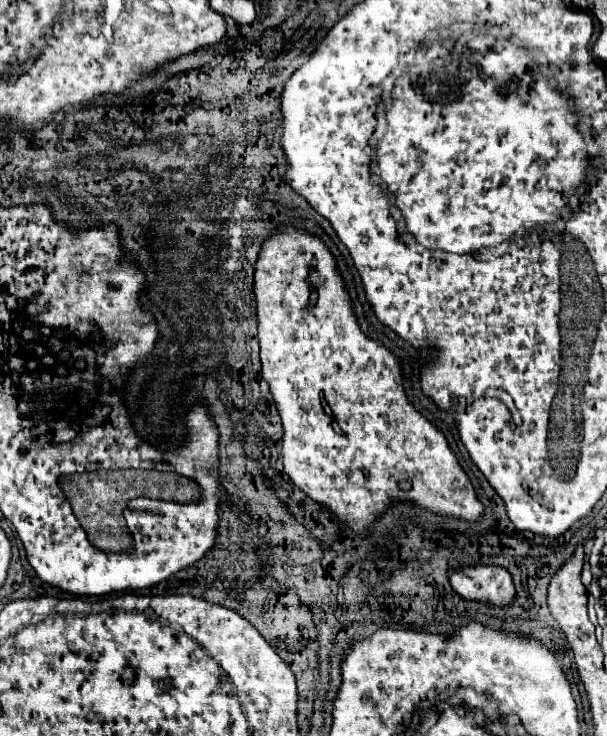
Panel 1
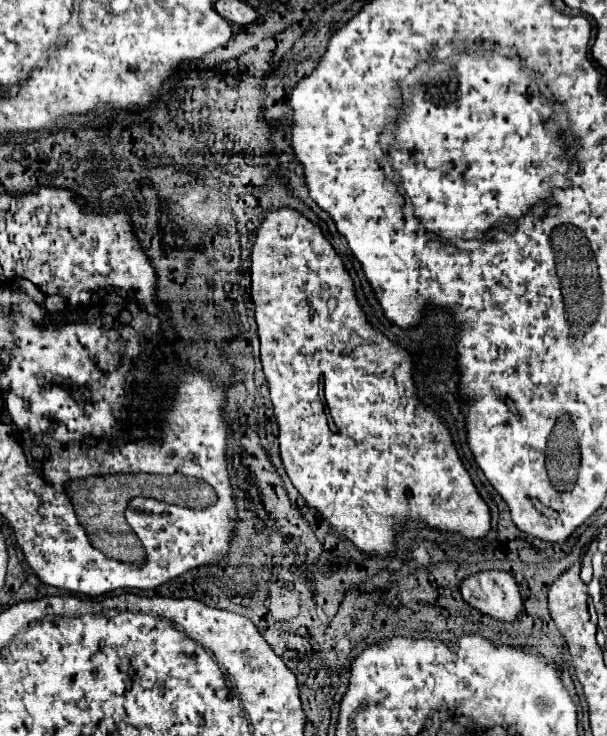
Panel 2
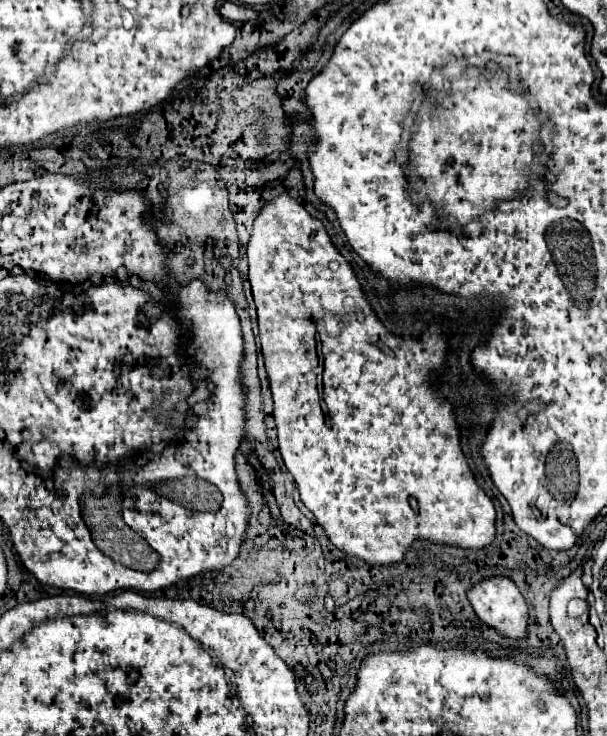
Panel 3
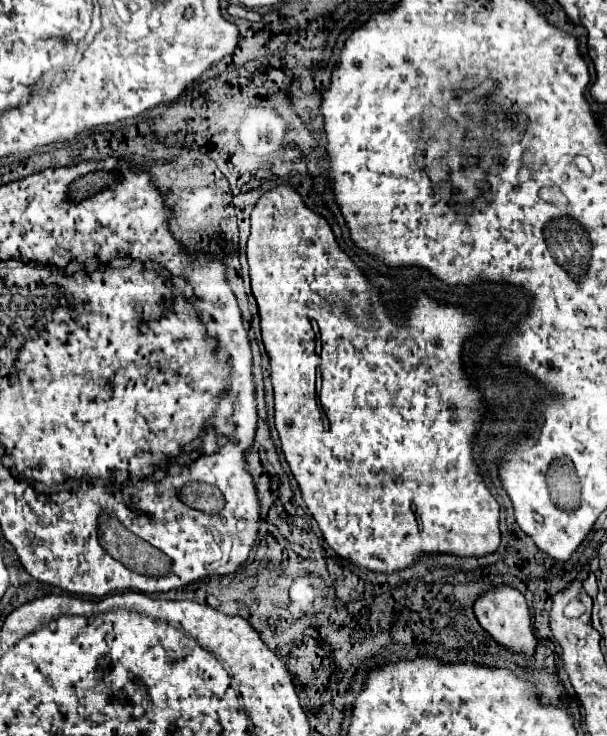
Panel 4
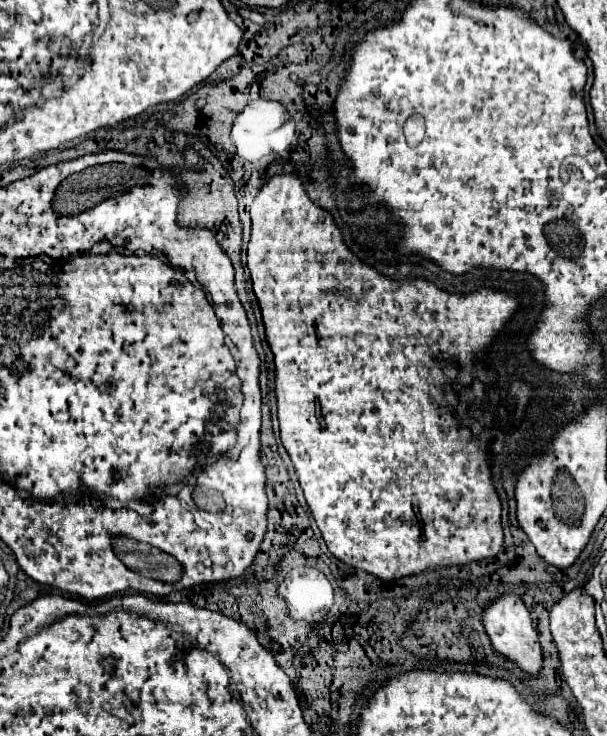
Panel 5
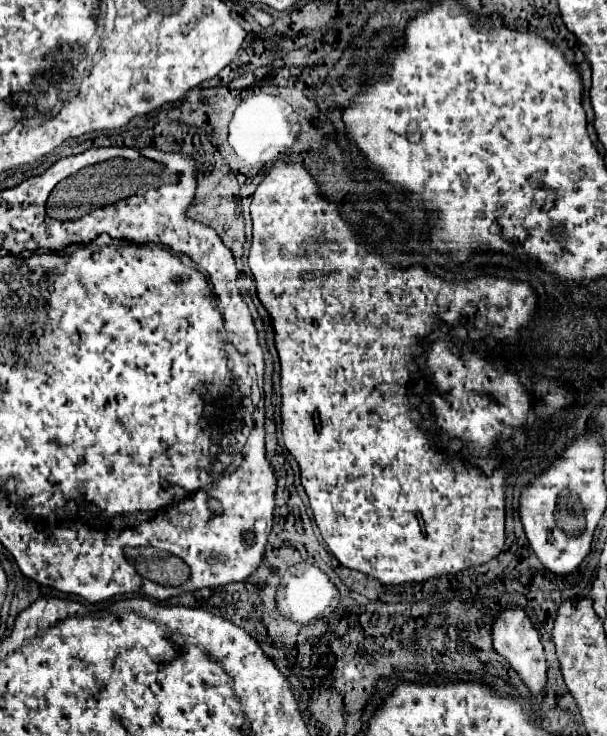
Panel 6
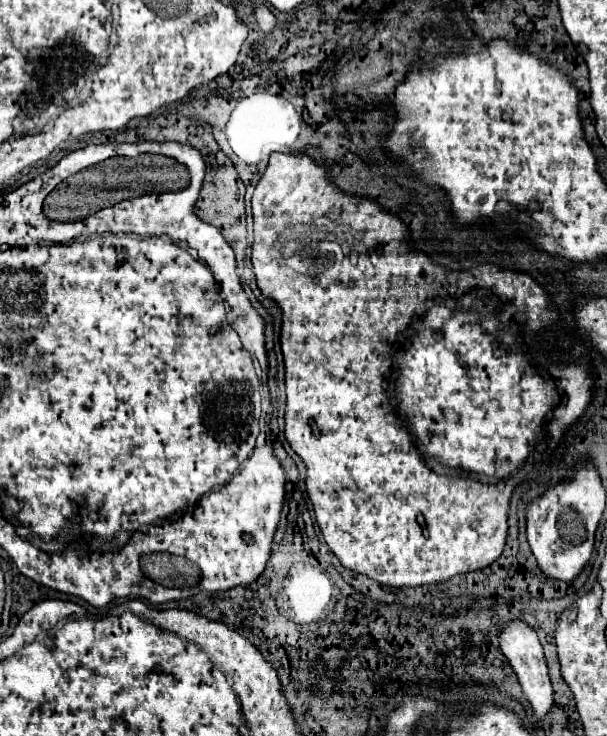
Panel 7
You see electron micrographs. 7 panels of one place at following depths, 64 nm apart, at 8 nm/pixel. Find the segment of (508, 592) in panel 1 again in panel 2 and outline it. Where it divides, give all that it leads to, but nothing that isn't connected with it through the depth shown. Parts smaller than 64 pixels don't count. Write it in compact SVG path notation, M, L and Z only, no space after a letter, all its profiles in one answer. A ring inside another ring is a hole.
M492 570L466 578L460 584L462 598L482 614L500 622L518 622L524 612L514 578L506 572Z

